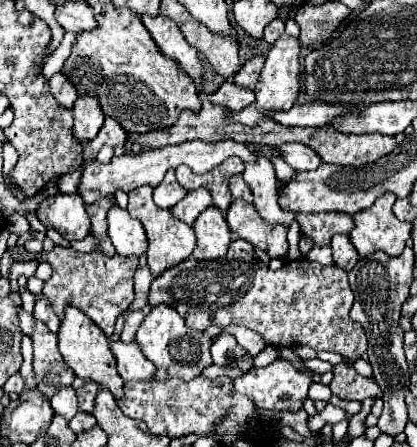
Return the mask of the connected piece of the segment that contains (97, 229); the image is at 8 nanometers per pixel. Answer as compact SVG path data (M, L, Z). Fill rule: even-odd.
M109 196L109 198L103 198L101 202L95 202L93 206L85 206L87 208L87 214L91 218L91 234L93 236L105 236L105 214L109 210L109 206L115 204L115 198Z

